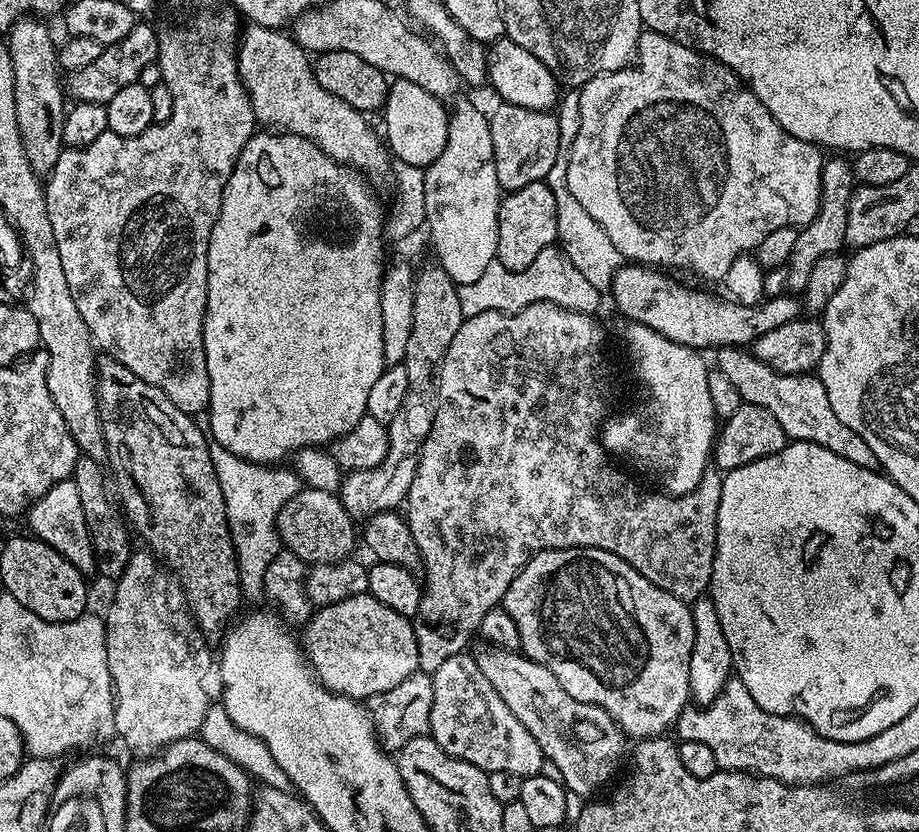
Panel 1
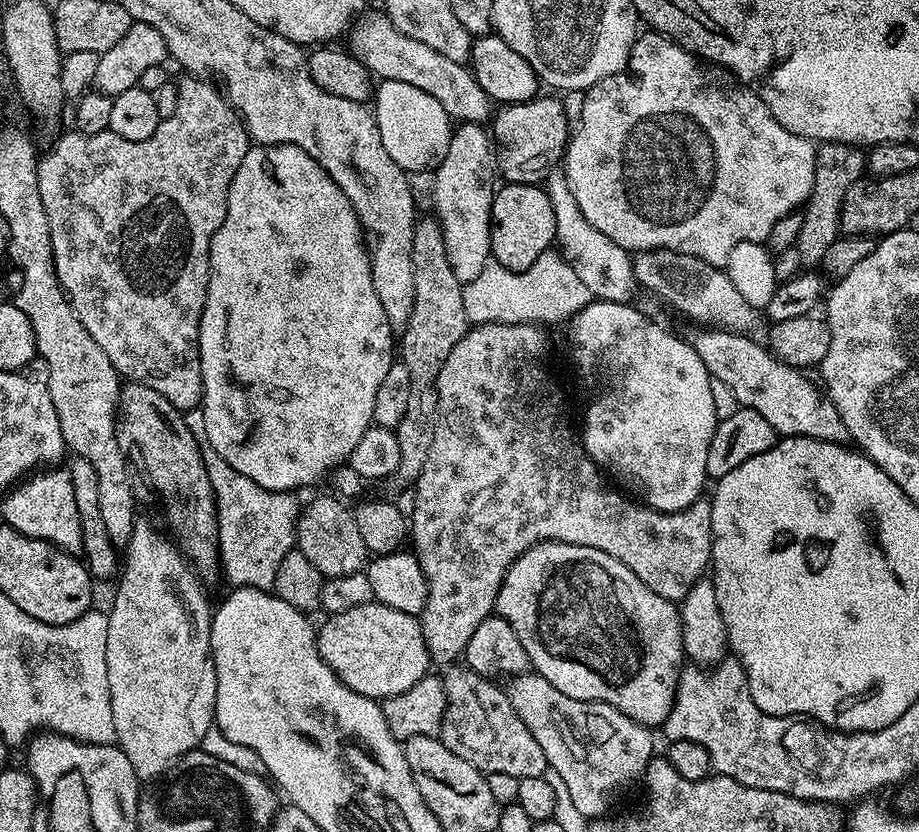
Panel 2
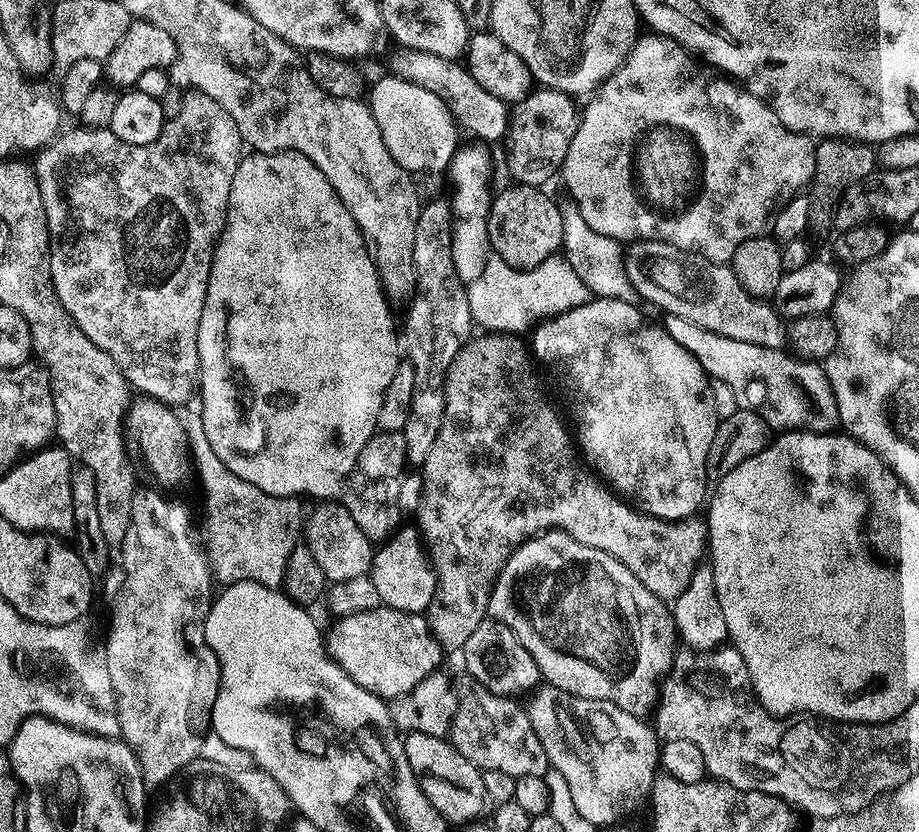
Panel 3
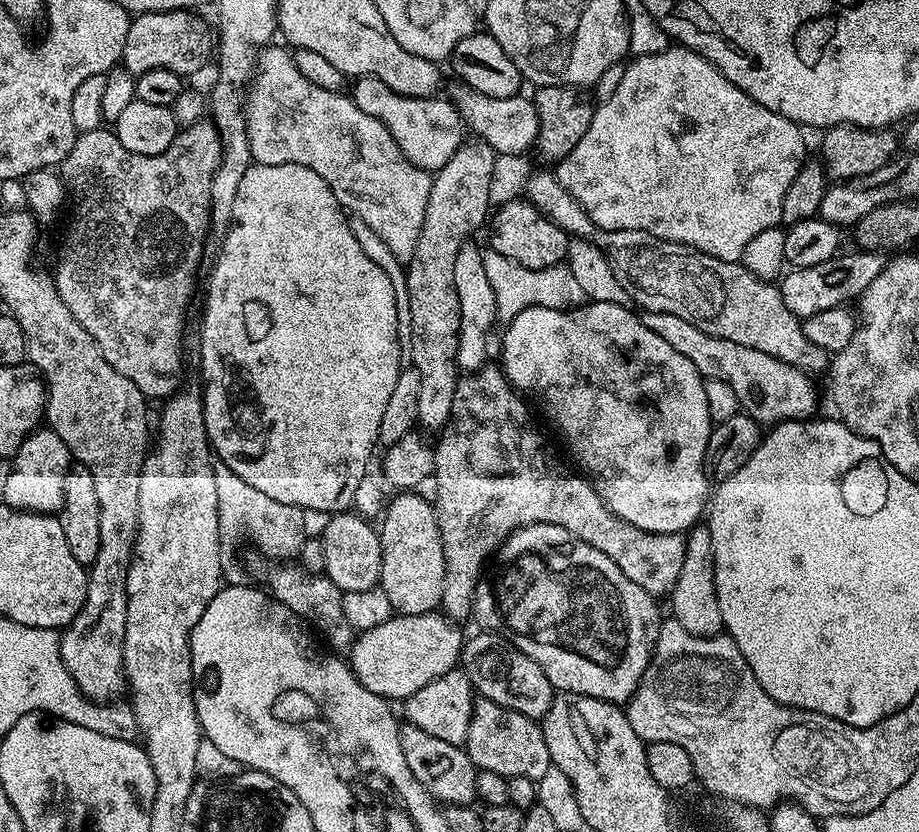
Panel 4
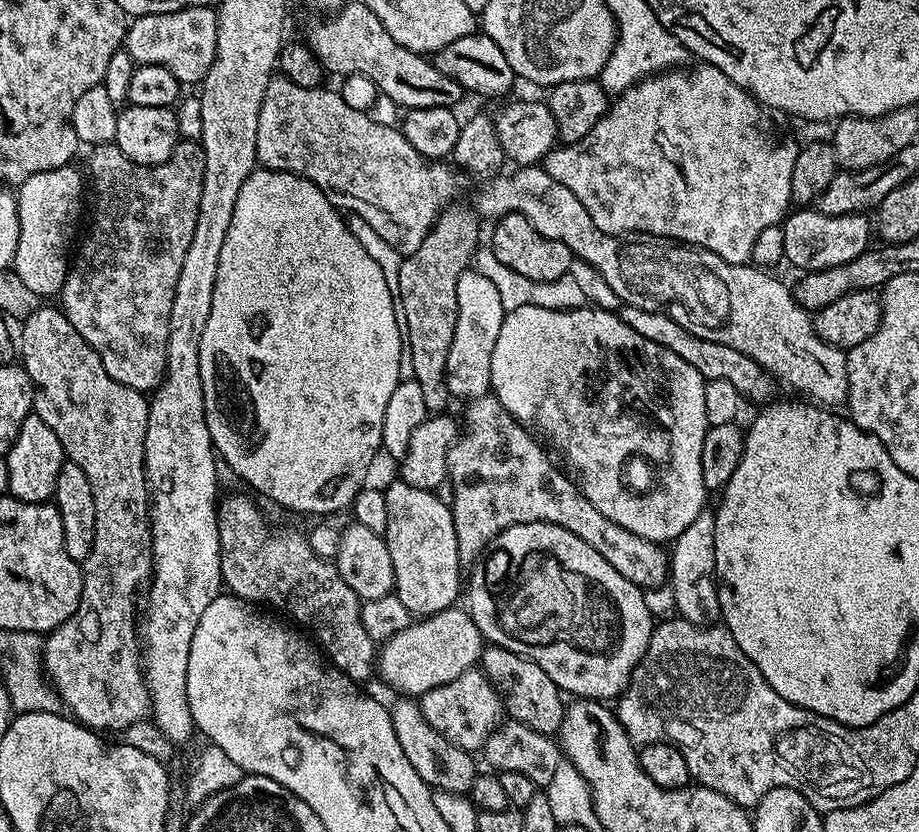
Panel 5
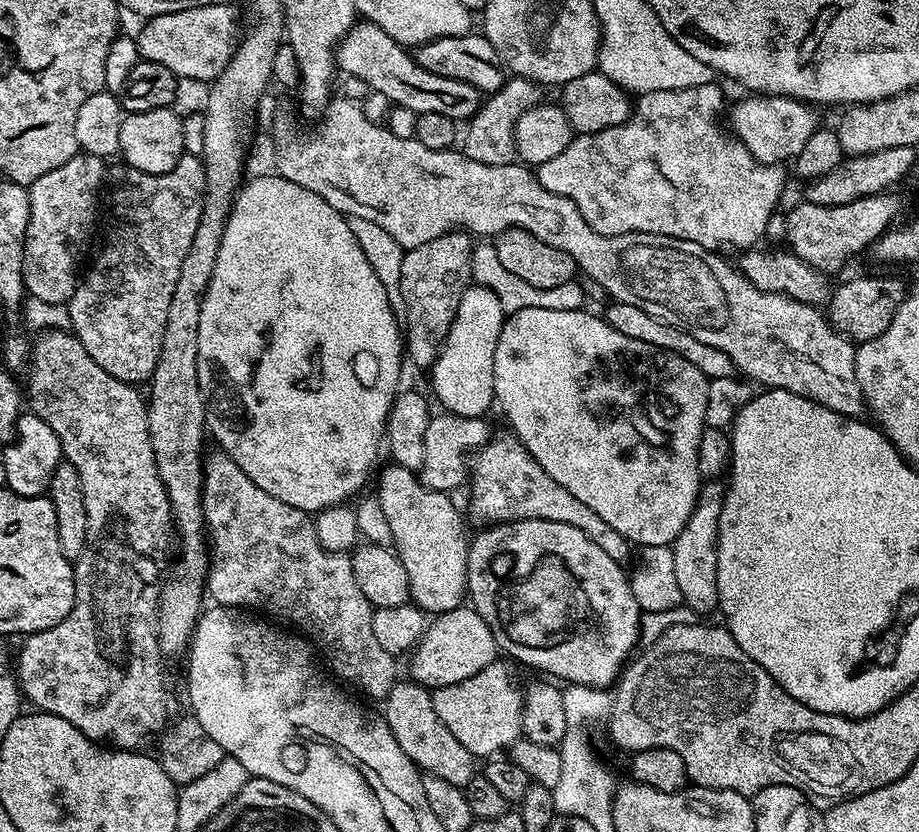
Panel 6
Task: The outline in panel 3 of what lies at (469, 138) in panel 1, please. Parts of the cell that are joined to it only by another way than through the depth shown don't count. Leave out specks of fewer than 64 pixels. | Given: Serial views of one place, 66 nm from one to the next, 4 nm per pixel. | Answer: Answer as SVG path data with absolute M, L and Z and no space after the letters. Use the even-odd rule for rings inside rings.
M471 142L460 146L448 164L446 177L452 183L450 203L454 223L452 225L452 257L454 270L458 270L458 278L463 284L470 285L482 278L482 270L486 270L486 262L490 255L488 247L488 211L492 205L492 156L488 153L489 145L484 142Z

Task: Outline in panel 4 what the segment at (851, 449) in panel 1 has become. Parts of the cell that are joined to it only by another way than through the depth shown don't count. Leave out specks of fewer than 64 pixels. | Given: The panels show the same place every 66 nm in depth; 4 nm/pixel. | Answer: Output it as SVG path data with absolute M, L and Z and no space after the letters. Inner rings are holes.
M645 311L642 316L646 326L670 342L678 354L690 358L705 381L721 380L736 395L743 411L761 426L779 424L781 420L810 420L816 412L816 384L811 375L800 368L790 366L771 356L762 354L762 350L754 350L750 346L738 346L738 342L730 342L726 338L714 338L698 326L690 326L678 314Z

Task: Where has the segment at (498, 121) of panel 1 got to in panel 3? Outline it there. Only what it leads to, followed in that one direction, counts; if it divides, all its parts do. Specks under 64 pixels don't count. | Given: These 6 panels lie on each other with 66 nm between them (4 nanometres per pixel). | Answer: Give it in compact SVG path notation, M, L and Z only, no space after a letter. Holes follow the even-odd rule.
M537 87L515 105L511 113L511 124L506 137L508 144L508 168L512 171L511 179L517 184L547 185L552 175L559 173L564 167L564 159L570 150L570 142L574 138L576 128L580 124L580 112L571 95L559 92L557 88Z

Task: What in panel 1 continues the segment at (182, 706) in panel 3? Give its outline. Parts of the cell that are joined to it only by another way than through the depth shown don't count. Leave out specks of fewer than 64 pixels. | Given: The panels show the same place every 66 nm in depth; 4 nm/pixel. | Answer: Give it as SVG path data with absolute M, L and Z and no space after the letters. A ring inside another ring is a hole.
M133 551L126 570L115 581L116 593L106 611L104 637L108 669L112 675L115 735L124 739L126 747L147 758L168 744L187 740L199 733L210 705L204 679L211 668L213 671L214 652L208 649L209 641L188 611L188 599L184 597L184 588L179 580L151 551L143 551Z

